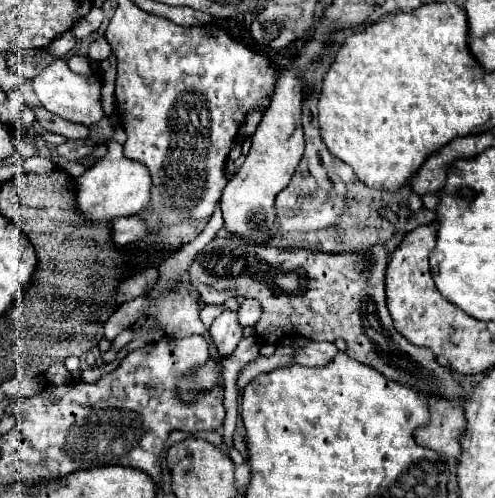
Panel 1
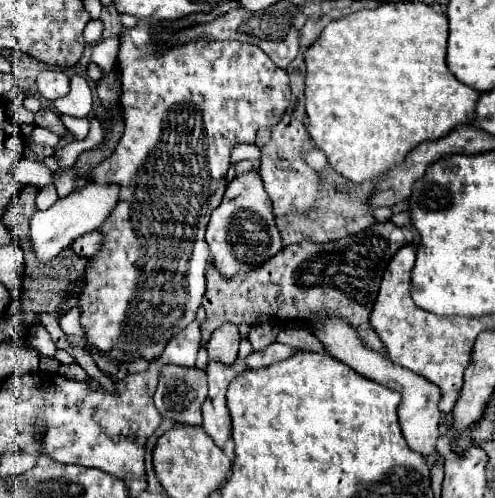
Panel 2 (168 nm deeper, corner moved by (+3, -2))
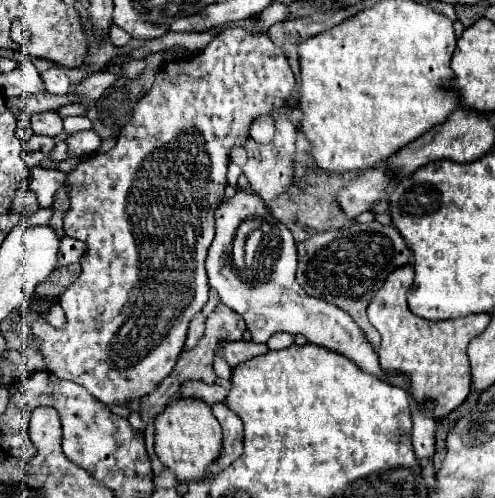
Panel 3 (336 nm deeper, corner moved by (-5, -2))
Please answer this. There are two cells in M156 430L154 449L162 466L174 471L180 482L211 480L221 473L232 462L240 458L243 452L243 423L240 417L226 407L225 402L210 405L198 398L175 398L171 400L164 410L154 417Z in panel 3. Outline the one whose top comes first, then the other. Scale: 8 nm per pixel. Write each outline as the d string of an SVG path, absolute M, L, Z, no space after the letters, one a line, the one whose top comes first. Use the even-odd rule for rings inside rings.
M175 398L154 417L154 449L162 466L174 471L180 482L200 482L206 468L221 451L222 427L210 404L198 398Z
M225 402L211 407L223 430L221 451L220 454L217 454L215 461L212 461L206 468L201 481L211 480L216 474L230 467L232 462L236 462L243 452L243 423L240 417L226 407Z

